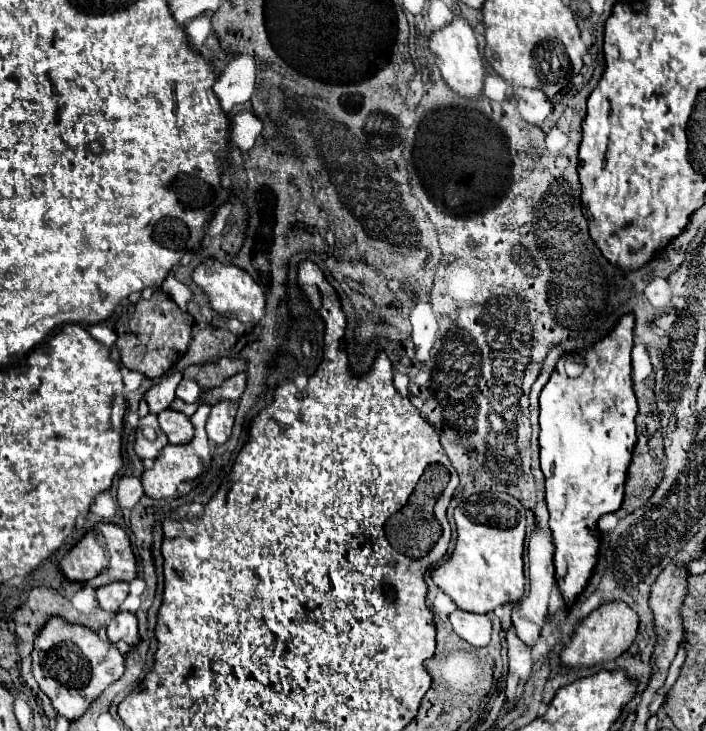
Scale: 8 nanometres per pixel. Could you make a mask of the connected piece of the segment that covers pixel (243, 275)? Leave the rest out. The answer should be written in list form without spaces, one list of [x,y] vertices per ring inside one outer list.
[[[208,260],[194,270],[192,278],[198,286],[202,286],[206,290],[210,304],[218,314],[224,314],[228,318],[236,318],[240,322],[250,322],[250,320],[258,322],[260,318],[264,318],[264,314],[266,314],[266,292],[242,268],[232,266],[232,264],[224,266],[216,260]]]

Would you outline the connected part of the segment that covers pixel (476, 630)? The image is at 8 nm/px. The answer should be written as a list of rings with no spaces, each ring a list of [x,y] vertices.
[[[456,610],[450,614],[450,622],[454,632],[464,638],[472,646],[488,646],[490,634],[492,634],[492,622],[486,614],[474,614]]]

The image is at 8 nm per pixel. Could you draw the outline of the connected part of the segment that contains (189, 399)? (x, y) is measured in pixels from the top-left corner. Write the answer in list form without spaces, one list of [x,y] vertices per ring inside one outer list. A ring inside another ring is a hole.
[[[182,378],[182,382],[180,382],[178,388],[176,388],[176,396],[182,398],[186,404],[196,402],[198,396],[200,396],[200,386],[198,386],[198,382],[192,380],[192,378]]]

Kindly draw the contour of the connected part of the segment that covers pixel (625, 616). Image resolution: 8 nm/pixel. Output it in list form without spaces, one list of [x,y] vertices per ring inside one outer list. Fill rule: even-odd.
[[[622,600],[606,602],[600,608],[596,608],[594,612],[590,612],[582,620],[582,624],[576,628],[574,636],[562,650],[562,664],[570,666],[570,668],[578,668],[578,666],[594,666],[598,662],[614,660],[630,648],[636,634],[638,634],[638,614]]]

